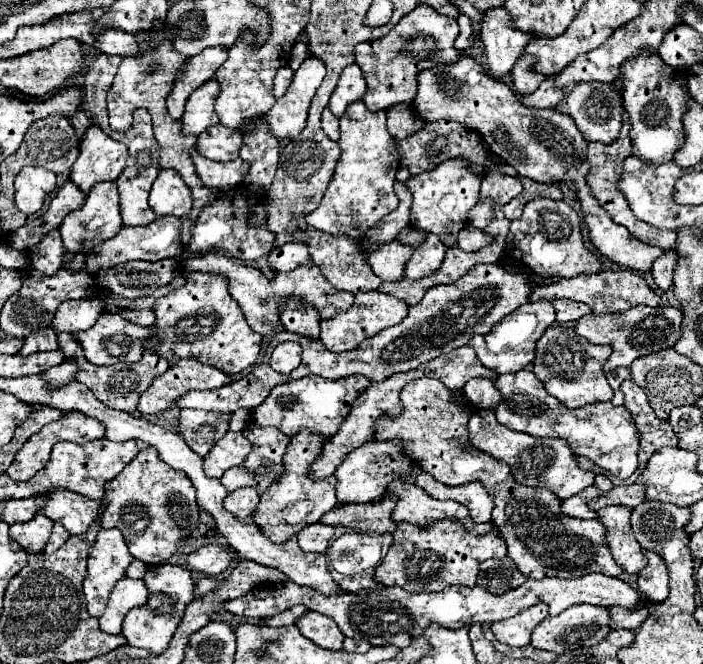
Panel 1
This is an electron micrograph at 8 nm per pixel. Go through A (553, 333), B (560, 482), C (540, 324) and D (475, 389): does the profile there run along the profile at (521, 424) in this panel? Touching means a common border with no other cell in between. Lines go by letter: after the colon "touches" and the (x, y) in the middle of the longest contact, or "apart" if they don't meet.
A: touches (559, 400)
B: touches (532, 434)
C: touches (510, 372)
D: touches (499, 392)

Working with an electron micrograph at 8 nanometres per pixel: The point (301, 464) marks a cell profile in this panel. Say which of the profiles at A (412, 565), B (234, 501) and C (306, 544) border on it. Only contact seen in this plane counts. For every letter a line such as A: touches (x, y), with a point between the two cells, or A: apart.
A: apart
B: touches (255, 508)
C: touches (307, 524)

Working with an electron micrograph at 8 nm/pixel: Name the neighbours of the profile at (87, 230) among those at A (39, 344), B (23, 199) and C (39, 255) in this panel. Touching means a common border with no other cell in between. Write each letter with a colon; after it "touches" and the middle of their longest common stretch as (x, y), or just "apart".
A: apart
B: apart
C: touches (61, 239)

